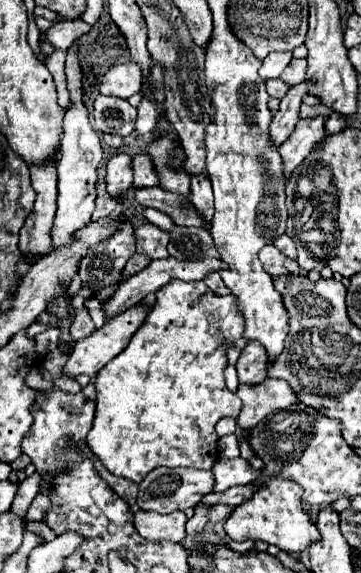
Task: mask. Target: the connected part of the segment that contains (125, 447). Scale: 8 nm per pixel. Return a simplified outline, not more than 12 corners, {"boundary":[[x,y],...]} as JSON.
{"boundary":[[170,282],[96,378],[90,450],[210,470],[236,298]]}

